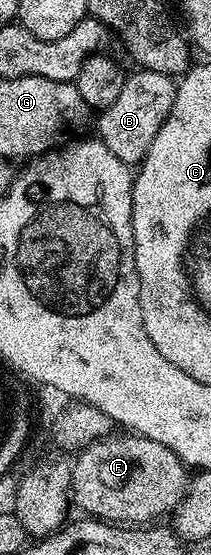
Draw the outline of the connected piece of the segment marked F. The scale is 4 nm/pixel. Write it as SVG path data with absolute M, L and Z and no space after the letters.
M124 435L128 437L103 437L91 443L89 446L85 446L80 452L82 452L77 461L74 461L72 465L72 489L74 490L74 501L81 505L85 509L85 514L95 515L97 518L103 519L108 523L148 523L150 519L171 514L175 510L176 506L180 504L180 500L183 499L185 491L188 490L188 482L190 480L189 470L186 468L183 461L178 459L178 455L174 451L170 451L168 447L164 447L160 443L156 443L153 440L146 439L145 437L137 437L135 435Z

